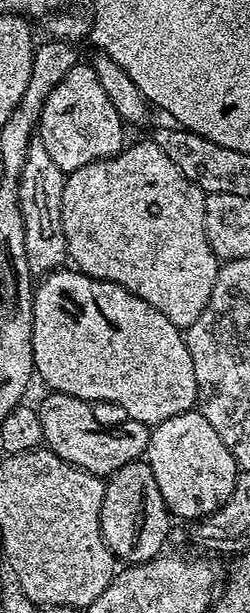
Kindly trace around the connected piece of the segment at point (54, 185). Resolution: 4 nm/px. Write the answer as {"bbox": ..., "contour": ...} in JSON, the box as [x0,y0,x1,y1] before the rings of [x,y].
{"bbox":[19,140,68,271],"contour":[[[32,140],[29,155],[25,155],[25,167],[19,180],[19,206],[25,227],[25,255],[32,271],[54,271],[64,268],[68,260],[65,243],[65,227],[61,219],[61,195],[65,175],[57,163],[53,163],[45,143]]]}

